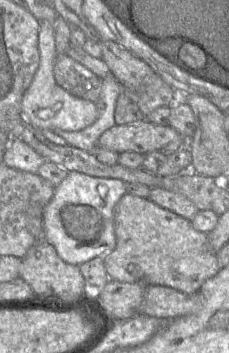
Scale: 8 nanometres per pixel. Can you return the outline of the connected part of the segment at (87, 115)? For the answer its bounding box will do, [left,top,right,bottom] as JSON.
[20,22,98,131]

